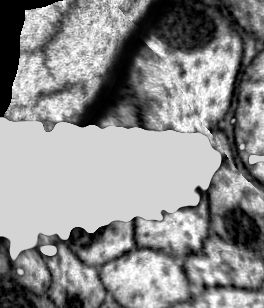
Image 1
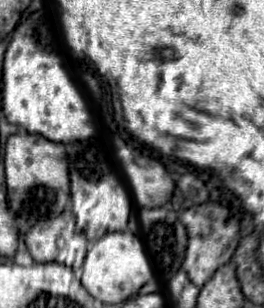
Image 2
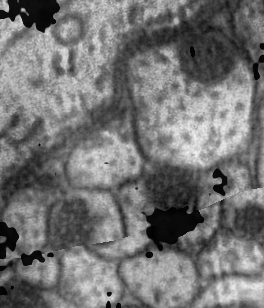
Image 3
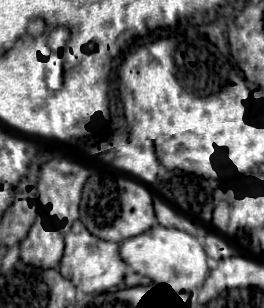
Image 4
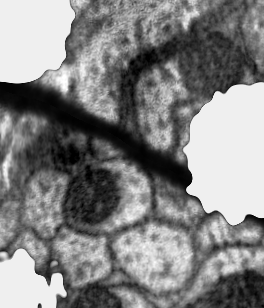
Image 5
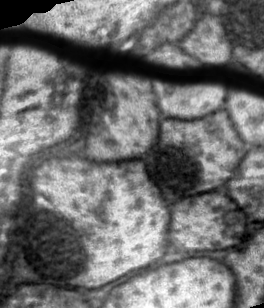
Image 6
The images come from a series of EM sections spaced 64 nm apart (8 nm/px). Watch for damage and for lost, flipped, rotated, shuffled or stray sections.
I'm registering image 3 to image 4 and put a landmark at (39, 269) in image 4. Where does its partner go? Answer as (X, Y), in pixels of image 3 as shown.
(34, 289)

